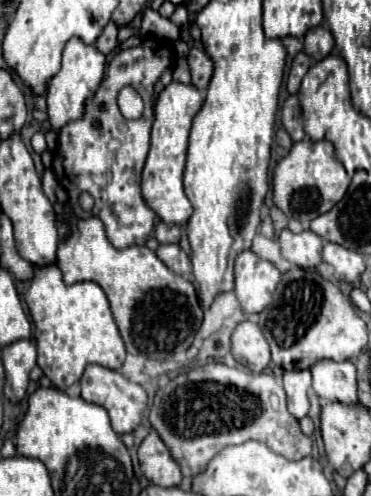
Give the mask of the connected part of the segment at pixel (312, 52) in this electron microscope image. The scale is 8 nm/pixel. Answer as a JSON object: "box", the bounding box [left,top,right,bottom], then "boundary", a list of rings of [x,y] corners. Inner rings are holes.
{"box":[304,26,334,60],"boundary":[[[316,26],[304,36],[304,52],[312,60],[322,60],[334,50],[334,36],[326,26]]]}

